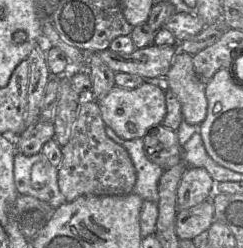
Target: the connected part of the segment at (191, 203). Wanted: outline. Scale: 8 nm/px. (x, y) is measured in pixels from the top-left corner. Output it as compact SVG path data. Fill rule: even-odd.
M188 167L177 191L178 209L194 207L211 198L217 191L217 184L203 167Z

